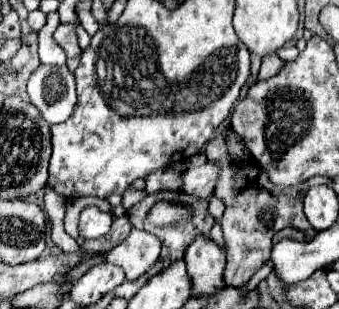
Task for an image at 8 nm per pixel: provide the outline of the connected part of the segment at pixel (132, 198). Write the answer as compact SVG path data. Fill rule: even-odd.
M127 187L127 191L123 193L123 207L129 209L129 207L133 207L135 203L139 203L143 197L147 197L145 191L135 191L133 187Z

